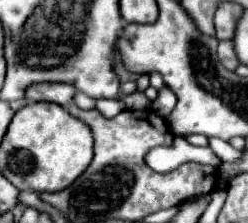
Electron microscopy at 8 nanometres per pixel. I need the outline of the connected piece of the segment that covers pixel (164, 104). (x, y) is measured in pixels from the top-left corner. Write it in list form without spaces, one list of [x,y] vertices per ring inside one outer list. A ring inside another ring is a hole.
[[[165,87],[159,91],[159,97],[153,101],[153,111],[159,113],[161,117],[167,117],[171,113],[171,109],[175,107],[175,101],[177,101],[175,93],[171,93],[171,89]]]

